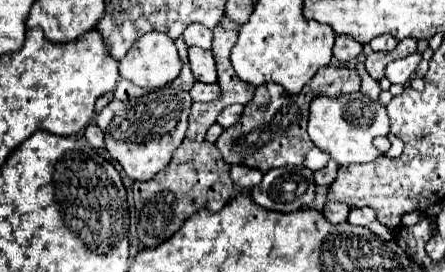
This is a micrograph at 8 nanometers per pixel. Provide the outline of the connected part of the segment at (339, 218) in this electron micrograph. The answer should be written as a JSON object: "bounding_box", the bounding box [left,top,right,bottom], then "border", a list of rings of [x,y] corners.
{"bounding_box":[323,203,349,223],"border":[[[327,203],[325,209],[323,209],[323,215],[331,223],[343,223],[343,221],[347,221],[349,207],[347,205],[341,205],[341,203]]]}

